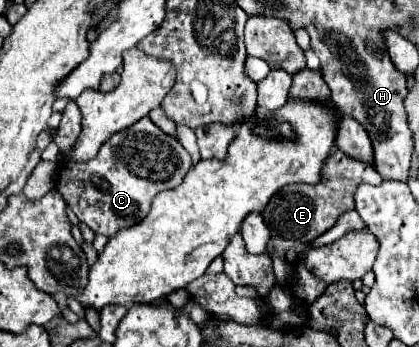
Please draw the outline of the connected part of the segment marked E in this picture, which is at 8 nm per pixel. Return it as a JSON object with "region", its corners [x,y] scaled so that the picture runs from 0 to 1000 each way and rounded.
{"region":[[[795,438],[790,455],[780,455],[780,484],[771,484],[771,519],[761,530],[695,530],[685,542],[671,542],[652,571],[647,588],[637,588],[637,599],[628,605],[628,634],[647,663],[647,692],[652,692],[652,749],[661,761],[661,790],[675,790],[675,744],[680,726],[690,715],[704,720],[723,720],[733,703],[742,703],[757,680],[776,674],[790,646],[800,646],[809,634],[814,617],[847,605],[847,548],[857,530],[909,530],[914,513],[905,507],[905,496],[895,496],[895,484],[885,484],[871,467],[842,461],[833,450],[823,450],[819,438]]]}

